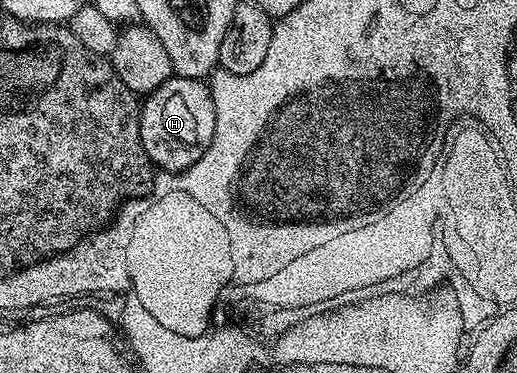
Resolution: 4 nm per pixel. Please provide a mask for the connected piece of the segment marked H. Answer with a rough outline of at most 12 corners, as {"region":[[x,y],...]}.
{"region":[[172,77],[139,112],[152,166],[180,173],[216,130],[210,88]]}

